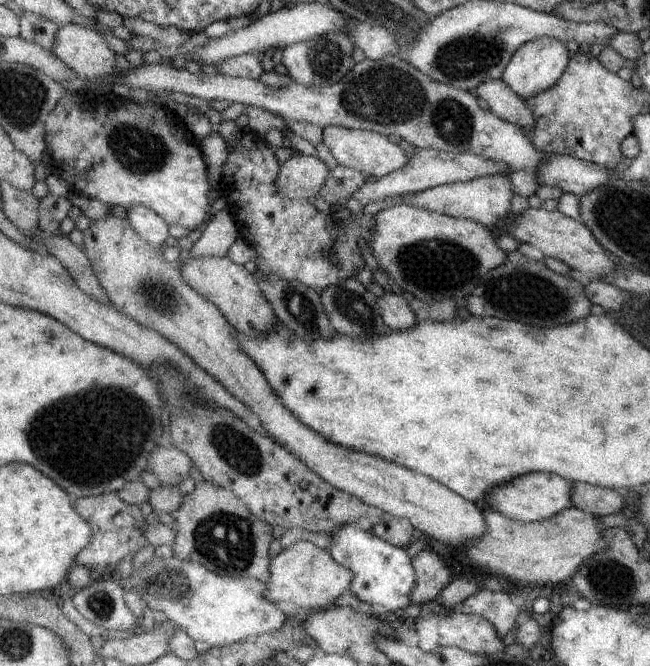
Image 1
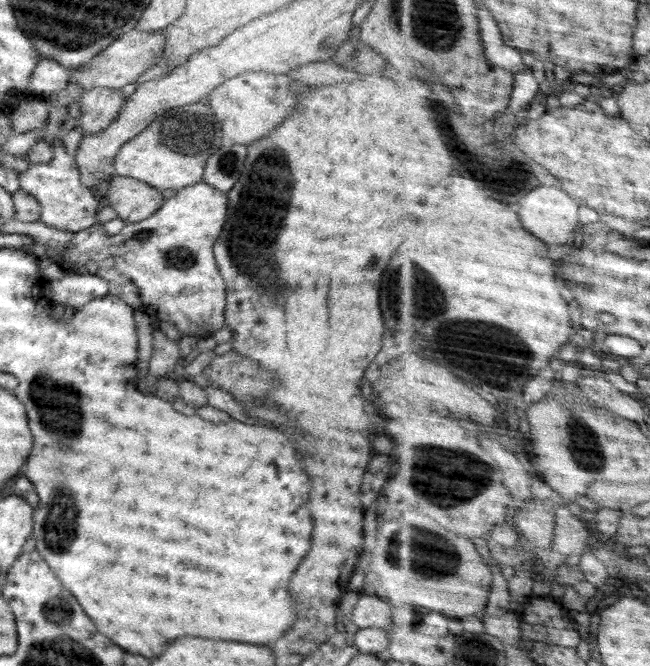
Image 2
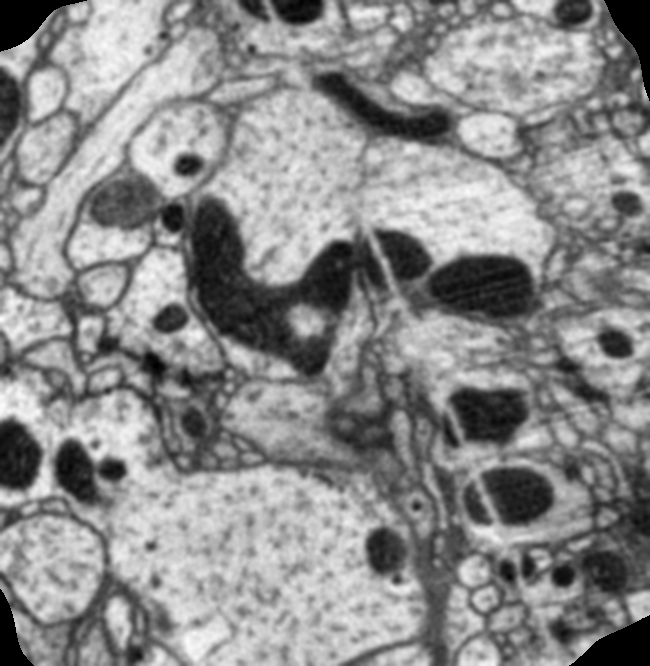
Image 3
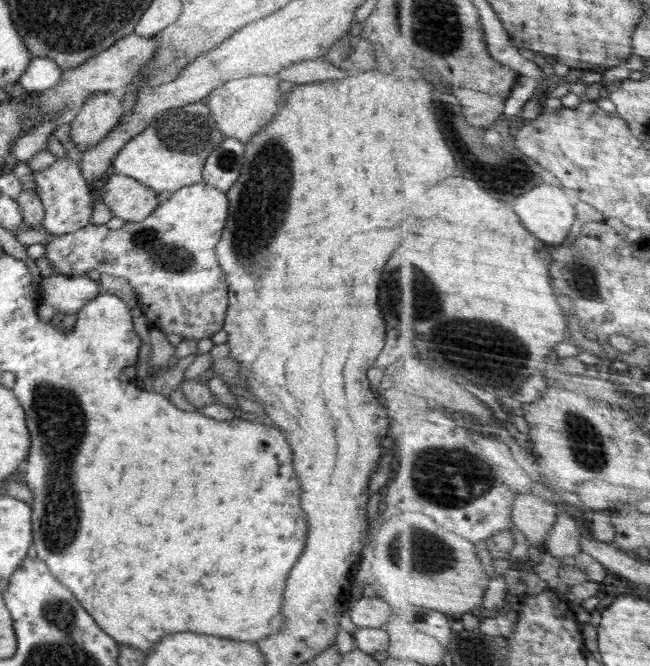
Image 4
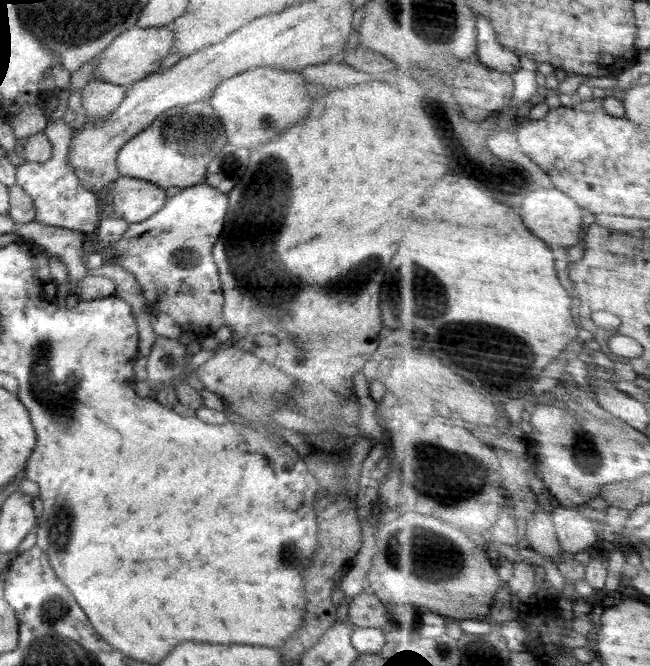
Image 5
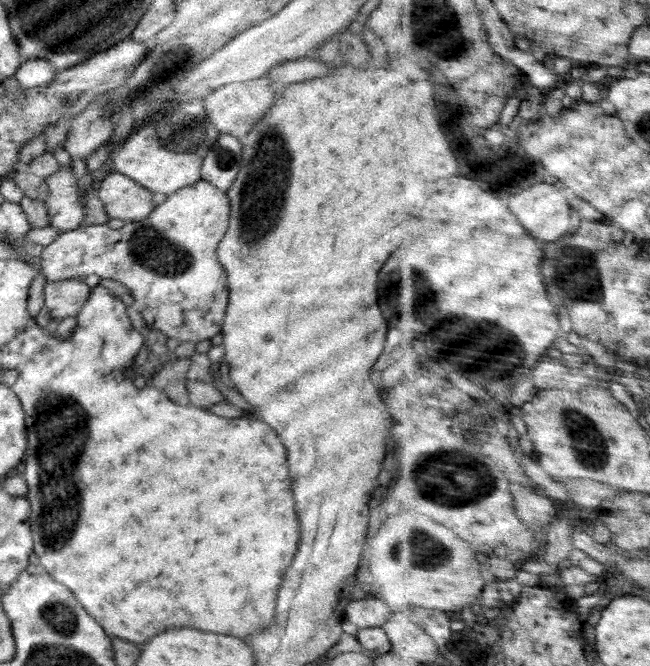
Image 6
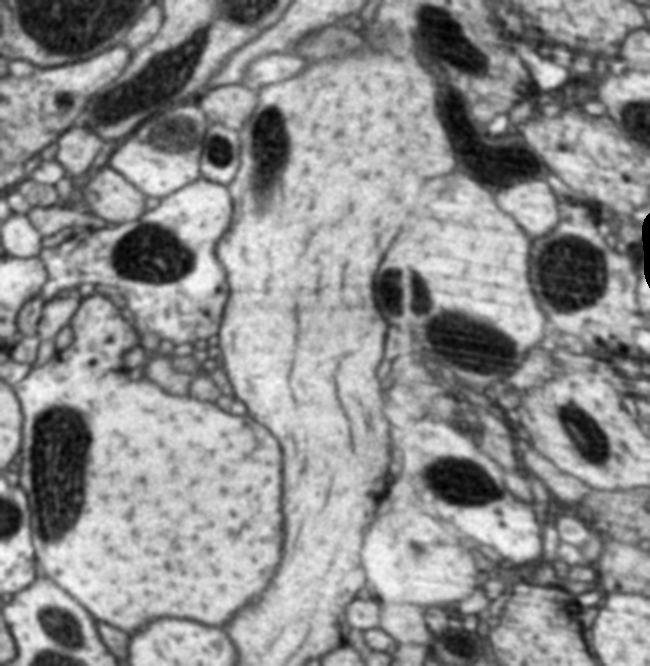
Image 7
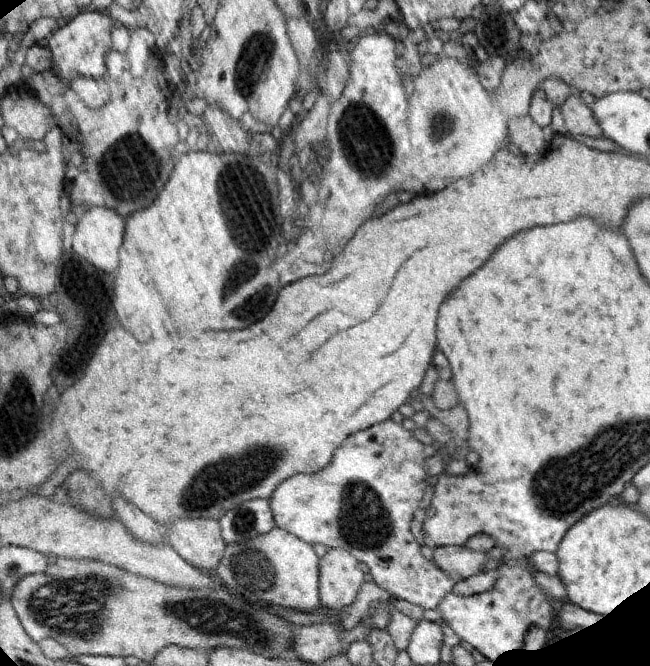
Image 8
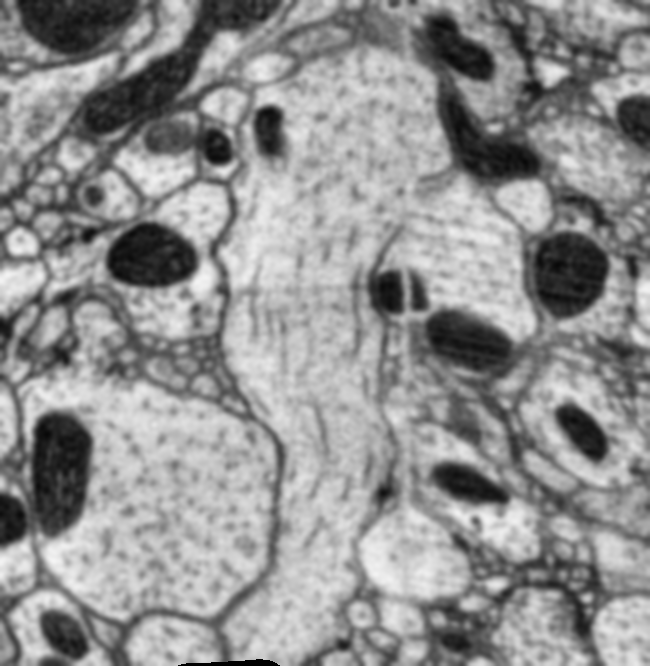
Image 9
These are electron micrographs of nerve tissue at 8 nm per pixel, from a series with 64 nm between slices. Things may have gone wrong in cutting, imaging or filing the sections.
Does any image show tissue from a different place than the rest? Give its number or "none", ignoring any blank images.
1

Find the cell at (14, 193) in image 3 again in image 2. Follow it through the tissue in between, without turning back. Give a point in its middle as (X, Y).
(99, 107)

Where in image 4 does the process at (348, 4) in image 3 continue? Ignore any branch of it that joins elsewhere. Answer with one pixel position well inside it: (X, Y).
(502, 45)

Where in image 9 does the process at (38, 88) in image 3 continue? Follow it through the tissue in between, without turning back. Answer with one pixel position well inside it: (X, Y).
(137, 34)

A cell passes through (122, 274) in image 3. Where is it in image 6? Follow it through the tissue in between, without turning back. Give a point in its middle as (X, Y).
(124, 200)

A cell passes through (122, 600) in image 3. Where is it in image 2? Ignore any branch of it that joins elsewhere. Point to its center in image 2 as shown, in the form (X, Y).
(11, 521)

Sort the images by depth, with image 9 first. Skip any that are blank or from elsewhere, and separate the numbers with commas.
9, 7, 8, 6, 4, 2, 5, 3

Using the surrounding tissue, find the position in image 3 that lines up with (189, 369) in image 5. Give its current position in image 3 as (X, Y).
(215, 421)

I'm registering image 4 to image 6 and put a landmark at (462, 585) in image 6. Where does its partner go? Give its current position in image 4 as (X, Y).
(462, 585)

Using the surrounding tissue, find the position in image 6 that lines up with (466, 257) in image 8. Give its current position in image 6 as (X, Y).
(302, 492)

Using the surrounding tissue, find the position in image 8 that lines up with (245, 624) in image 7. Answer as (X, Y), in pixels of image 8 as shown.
(606, 224)

